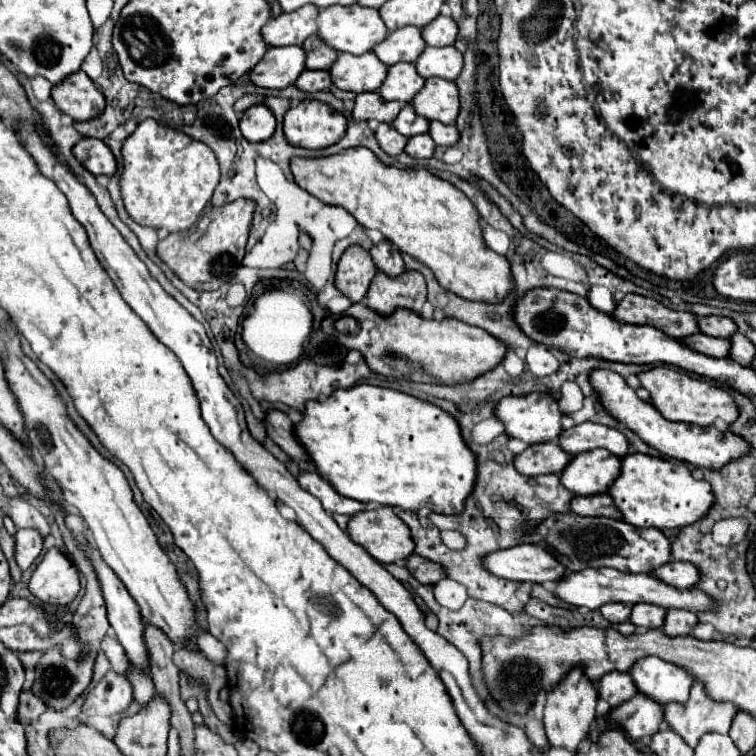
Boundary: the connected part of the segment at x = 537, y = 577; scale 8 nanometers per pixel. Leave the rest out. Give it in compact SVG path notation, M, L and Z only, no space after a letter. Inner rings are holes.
M530 543L490 553L488 557L484 557L484 565L498 577L514 575L502 579L532 583L554 583L568 573L568 569L550 551Z

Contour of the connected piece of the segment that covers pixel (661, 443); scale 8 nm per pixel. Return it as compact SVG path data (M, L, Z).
M594 371L590 375L590 383L592 387L596 387L596 391L602 397L604 407L612 413L612 417L616 417L620 423L624 423L628 429L632 429L644 443L648 443L650 447L658 449L660 453L680 459L684 463L690 463L694 467L702 467L702 469L720 469L724 465L728 465L730 461L740 459L742 455L748 455L752 451L752 445L730 431L720 431L718 427L698 427L698 425L688 425L688 423L674 423L664 419L656 407L646 405L642 399L638 399L636 391L632 387L628 387L628 383L612 371Z

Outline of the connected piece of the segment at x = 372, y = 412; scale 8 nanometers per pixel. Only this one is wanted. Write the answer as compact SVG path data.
M374 385L336 389L322 403L306 403L302 421L294 431L312 457L316 471L326 475L340 495L362 503L376 501L410 513L418 513L418 509L426 507L434 513L454 515L464 511L466 497L472 493L476 483L476 455L466 445L458 421L440 407L396 389Z

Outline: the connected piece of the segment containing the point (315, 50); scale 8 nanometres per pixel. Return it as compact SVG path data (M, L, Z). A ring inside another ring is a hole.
M316 35L308 37L302 49L306 53L306 69L330 69L330 63L338 57L338 53L330 51L330 47L326 47Z

